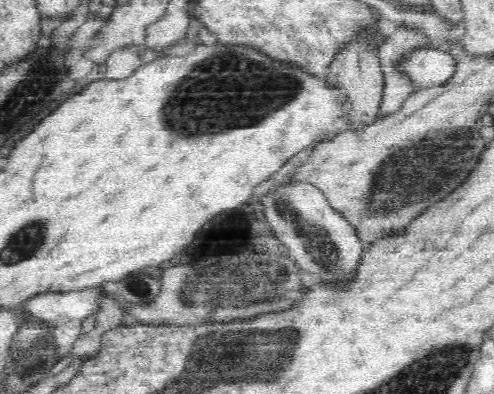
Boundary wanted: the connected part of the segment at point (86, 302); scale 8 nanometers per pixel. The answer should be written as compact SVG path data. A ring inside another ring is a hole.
M88 289L79 293L48 293L27 302L27 316L29 319L48 327L49 334L52 335L58 345L60 358L66 357L66 354L72 349L72 345L82 330L82 322L86 318L94 316L101 309L104 300L110 300L110 295L102 296L98 292L102 292L101 289Z

